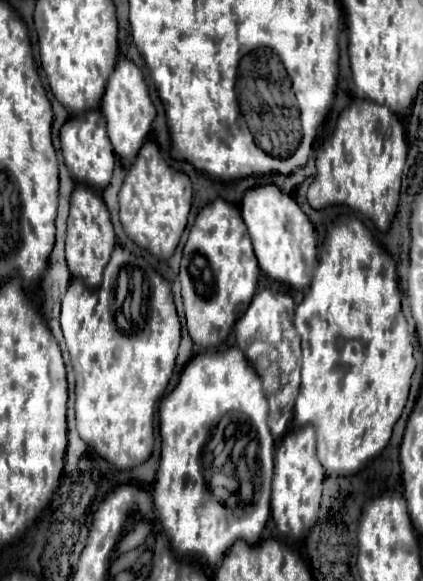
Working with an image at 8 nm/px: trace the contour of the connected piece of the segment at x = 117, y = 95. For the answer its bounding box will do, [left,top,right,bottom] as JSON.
[100,57,156,161]

